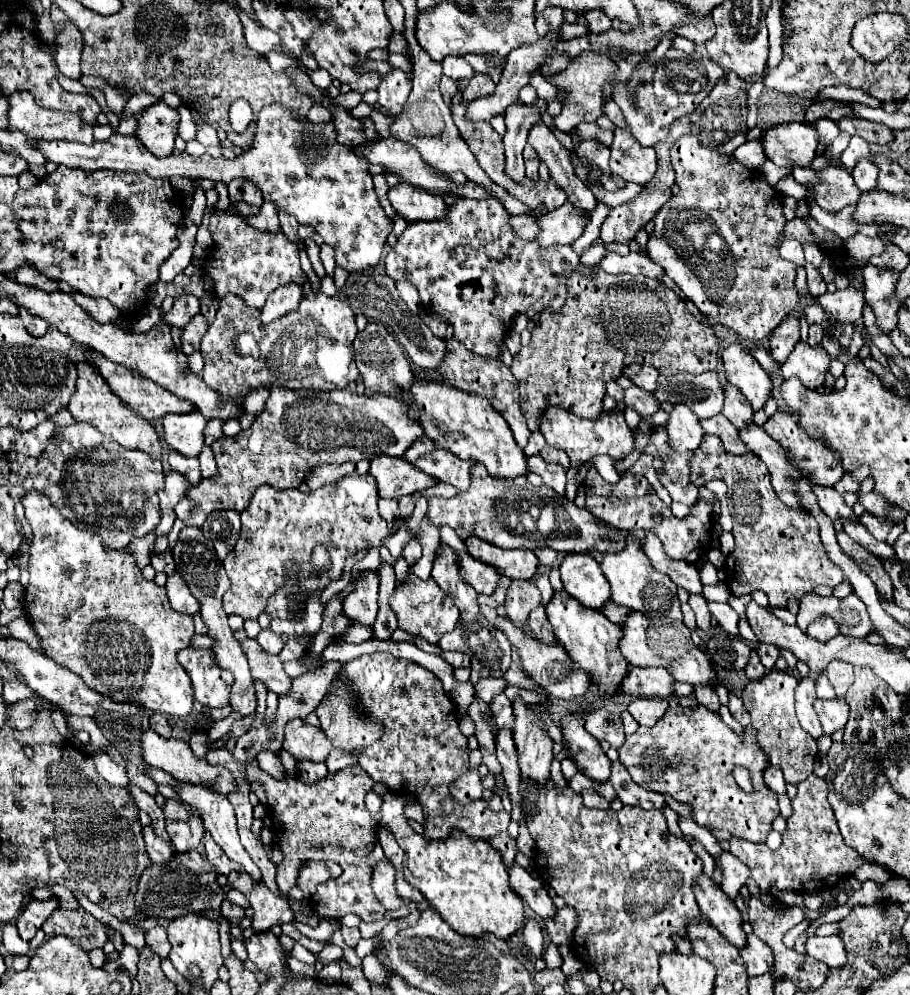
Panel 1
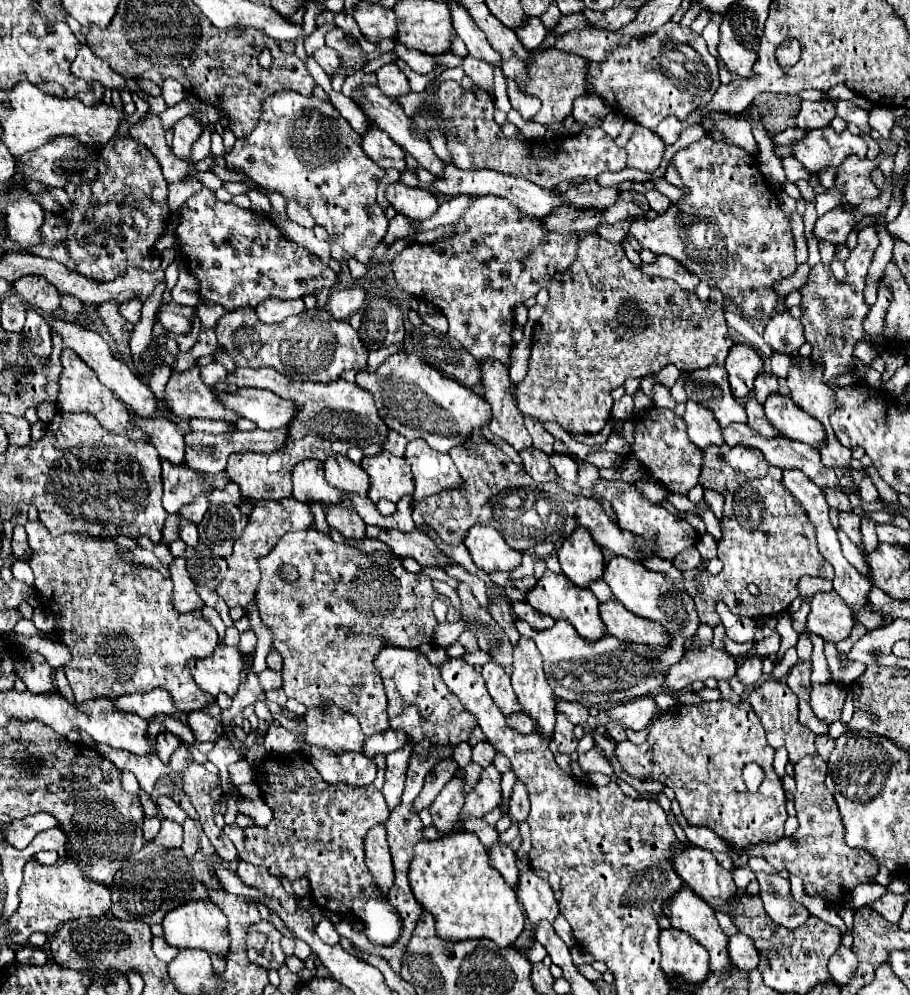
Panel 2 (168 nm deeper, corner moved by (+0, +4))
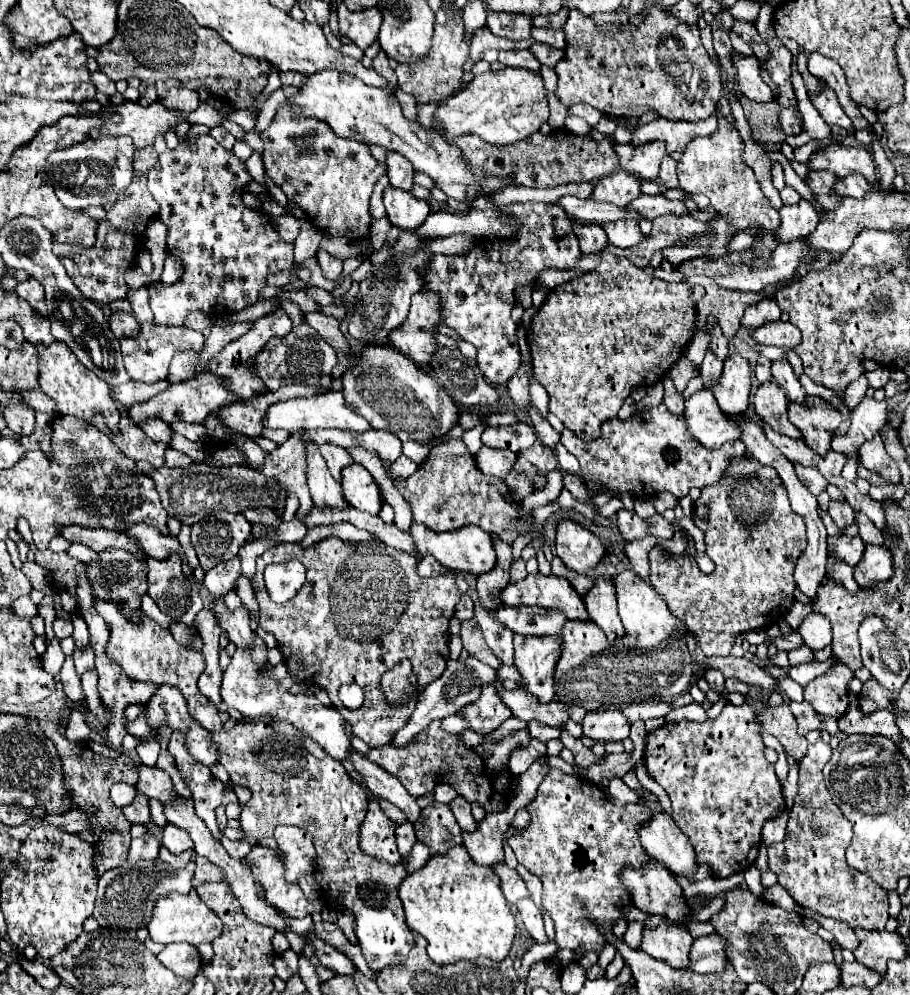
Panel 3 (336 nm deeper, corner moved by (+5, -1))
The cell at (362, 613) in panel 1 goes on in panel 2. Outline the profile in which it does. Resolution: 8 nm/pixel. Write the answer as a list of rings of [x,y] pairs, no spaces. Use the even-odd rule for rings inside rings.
[[[333,505],[333,509],[327,513],[327,523],[329,527],[337,529],[345,539],[355,539],[355,541],[363,541],[365,539],[365,521],[357,515],[355,509],[347,511],[341,509],[337,505]]]

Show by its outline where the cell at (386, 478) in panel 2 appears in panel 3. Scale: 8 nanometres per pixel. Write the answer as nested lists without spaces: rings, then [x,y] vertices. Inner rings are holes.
[[[362,464],[346,466],[342,472],[342,492],[344,500],[356,510],[378,514],[382,508],[382,498],[378,484]]]

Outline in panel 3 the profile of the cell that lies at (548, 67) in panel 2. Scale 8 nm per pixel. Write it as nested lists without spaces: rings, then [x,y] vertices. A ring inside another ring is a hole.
[[[504,68],[500,74],[492,74],[492,72],[480,74],[480,76],[474,76],[474,80],[466,88],[462,88],[462,92],[444,100],[438,106],[438,110],[434,112],[434,120],[444,130],[446,140],[454,140],[456,136],[462,136],[462,134],[476,134],[496,146],[512,144],[512,142],[528,138],[532,132],[536,132],[540,128],[542,122],[548,122],[546,88],[544,88],[544,82],[538,74],[532,74],[522,68]]]

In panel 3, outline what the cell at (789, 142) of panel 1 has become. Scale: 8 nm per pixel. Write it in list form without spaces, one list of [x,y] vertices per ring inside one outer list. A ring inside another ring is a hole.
[[[840,144],[826,146],[822,150],[816,150],[810,156],[808,162],[810,170],[830,170],[836,172],[838,178],[844,178],[846,174],[858,172],[862,174],[870,184],[878,184],[878,174],[874,166],[874,156],[864,148],[846,148]]]

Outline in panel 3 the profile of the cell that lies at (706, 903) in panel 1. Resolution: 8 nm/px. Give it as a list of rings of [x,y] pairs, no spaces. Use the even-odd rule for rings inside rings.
[[[636,790],[636,794],[642,800],[656,802],[656,810],[648,818],[648,822],[640,824],[642,848],[650,858],[662,862],[672,874],[692,878],[696,874],[698,864],[688,836],[684,836],[684,832],[680,832],[680,828],[674,824],[672,816],[662,810],[656,794],[640,790]]]

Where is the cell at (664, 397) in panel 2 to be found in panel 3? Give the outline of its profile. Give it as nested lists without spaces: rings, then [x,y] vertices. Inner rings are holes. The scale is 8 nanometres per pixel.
[[[664,378],[662,384],[664,384],[664,404],[668,406],[670,412],[682,414],[684,412],[684,398],[682,398],[682,394],[676,392],[674,382],[670,378]]]

